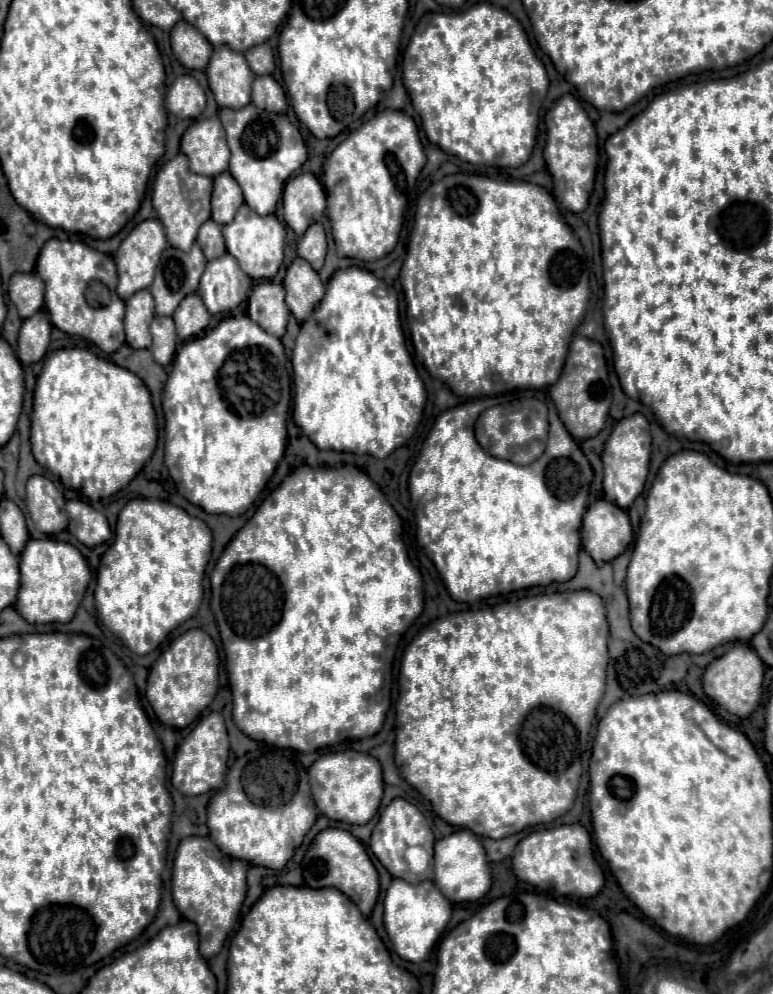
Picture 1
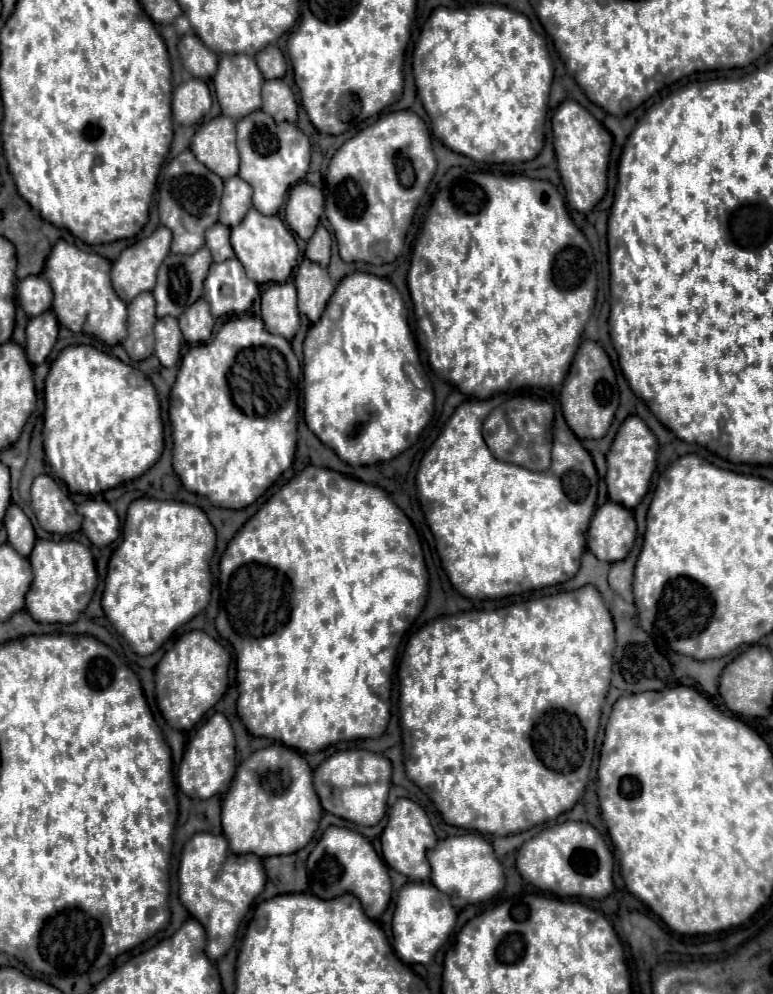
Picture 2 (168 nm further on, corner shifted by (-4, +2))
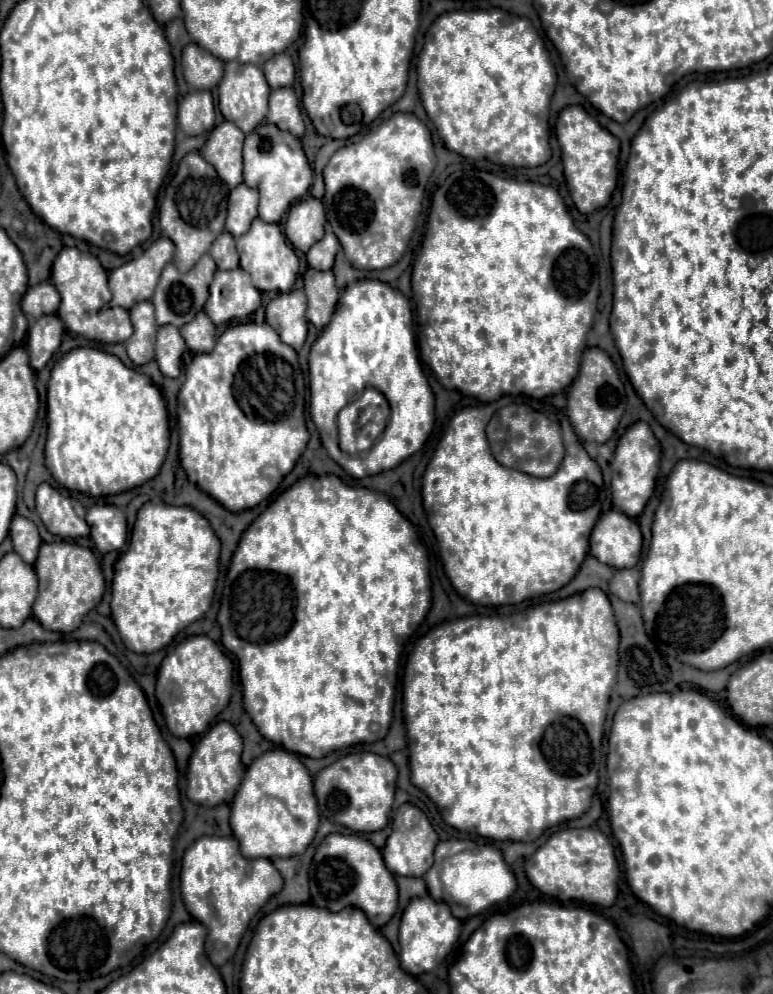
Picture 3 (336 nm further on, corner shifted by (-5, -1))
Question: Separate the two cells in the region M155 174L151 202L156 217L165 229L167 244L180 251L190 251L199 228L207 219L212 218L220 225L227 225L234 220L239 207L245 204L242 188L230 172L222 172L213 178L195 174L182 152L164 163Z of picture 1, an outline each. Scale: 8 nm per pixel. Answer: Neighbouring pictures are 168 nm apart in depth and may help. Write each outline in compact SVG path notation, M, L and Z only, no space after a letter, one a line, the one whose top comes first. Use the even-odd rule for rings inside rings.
M182 152L164 163L155 174L151 202L156 217L165 229L167 244L180 251L188 252L196 242L199 228L211 218L213 178L195 174L189 167L187 156Z
M230 172L213 177L213 182L211 218L220 225L227 225L234 220L239 207L245 204L242 188Z

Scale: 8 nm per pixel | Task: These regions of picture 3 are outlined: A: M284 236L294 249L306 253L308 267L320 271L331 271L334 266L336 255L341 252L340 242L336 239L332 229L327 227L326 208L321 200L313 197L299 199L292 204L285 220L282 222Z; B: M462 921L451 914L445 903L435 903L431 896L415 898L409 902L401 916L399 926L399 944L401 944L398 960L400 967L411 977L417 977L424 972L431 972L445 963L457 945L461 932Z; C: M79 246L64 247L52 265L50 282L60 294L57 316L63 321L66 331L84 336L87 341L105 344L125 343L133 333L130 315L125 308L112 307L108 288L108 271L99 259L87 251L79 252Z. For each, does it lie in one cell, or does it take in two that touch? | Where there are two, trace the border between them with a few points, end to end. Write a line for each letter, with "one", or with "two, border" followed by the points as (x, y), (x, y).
A: two, border (327, 227), (322, 237), (305, 252)
B: one
C: one

